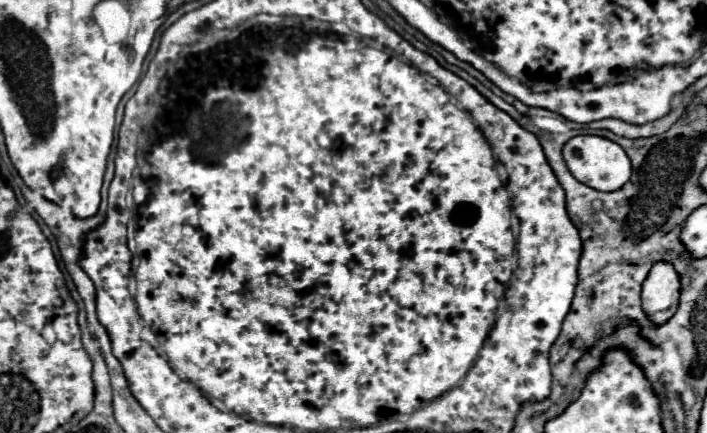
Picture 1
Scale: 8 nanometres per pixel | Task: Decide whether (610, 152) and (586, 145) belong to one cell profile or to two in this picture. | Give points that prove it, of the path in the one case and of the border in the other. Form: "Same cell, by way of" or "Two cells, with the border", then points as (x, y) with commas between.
Same cell, by way of (610, 154)

